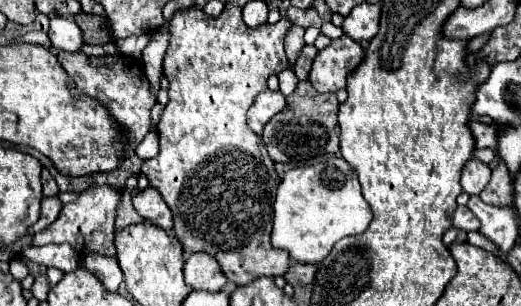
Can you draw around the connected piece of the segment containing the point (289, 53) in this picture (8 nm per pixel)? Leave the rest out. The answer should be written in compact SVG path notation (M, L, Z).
M294 25L294 27L288 31L286 39L284 39L286 57L288 57L288 67L290 67L292 71L294 71L294 65L296 65L296 59L298 59L302 47L304 47L304 39L302 39L302 37L304 37L304 29L298 27L298 25Z

